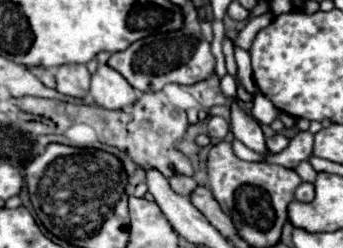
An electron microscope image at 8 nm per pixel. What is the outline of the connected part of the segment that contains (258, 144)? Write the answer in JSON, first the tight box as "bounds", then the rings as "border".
{"bounds":[232,102,270,156],"border":[[[236,102],[232,104],[232,132],[240,142],[244,142],[254,152],[264,156],[270,154],[260,124],[252,116],[248,116]]]}

